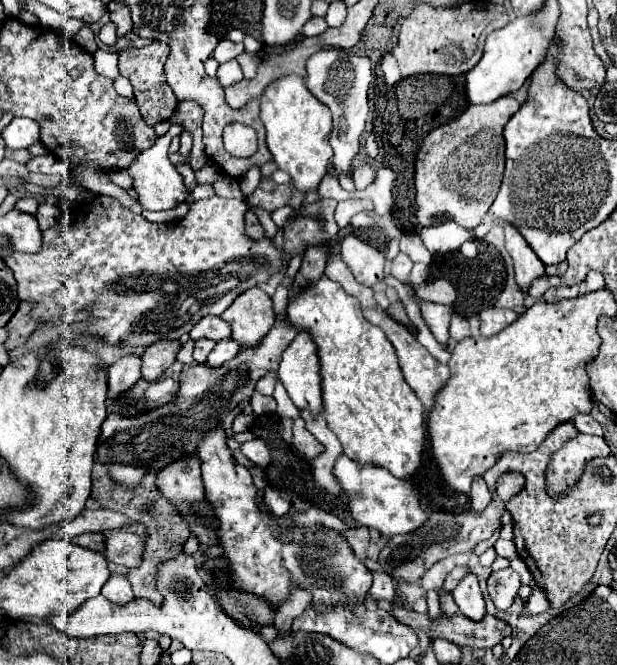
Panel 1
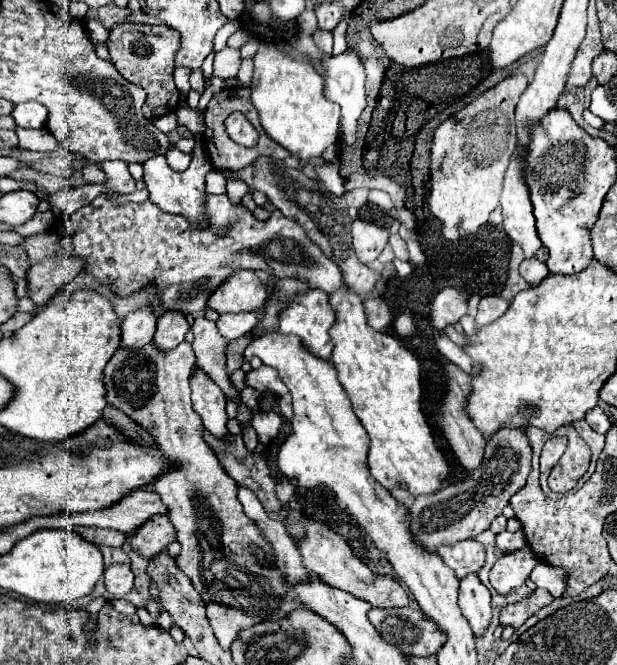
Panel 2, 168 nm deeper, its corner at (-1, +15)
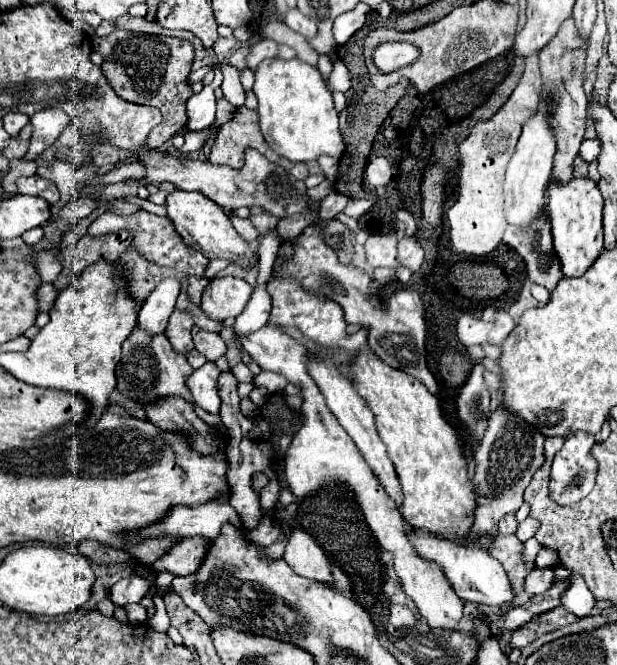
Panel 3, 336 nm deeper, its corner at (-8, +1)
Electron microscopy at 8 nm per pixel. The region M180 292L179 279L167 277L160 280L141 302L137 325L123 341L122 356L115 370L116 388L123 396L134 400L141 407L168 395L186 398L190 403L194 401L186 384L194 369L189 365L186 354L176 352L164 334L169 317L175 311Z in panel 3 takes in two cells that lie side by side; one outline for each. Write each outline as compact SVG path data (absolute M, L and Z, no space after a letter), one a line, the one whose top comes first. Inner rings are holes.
M163 278L141 302L137 325L151 335L166 330L171 313L175 311L181 282L177 278Z
M135 325L134 330L123 341L122 356L115 370L116 388L123 396L134 400L141 407L168 395L186 398L193 403L193 395L186 384L193 371L186 354L176 352L164 332L151 335Z

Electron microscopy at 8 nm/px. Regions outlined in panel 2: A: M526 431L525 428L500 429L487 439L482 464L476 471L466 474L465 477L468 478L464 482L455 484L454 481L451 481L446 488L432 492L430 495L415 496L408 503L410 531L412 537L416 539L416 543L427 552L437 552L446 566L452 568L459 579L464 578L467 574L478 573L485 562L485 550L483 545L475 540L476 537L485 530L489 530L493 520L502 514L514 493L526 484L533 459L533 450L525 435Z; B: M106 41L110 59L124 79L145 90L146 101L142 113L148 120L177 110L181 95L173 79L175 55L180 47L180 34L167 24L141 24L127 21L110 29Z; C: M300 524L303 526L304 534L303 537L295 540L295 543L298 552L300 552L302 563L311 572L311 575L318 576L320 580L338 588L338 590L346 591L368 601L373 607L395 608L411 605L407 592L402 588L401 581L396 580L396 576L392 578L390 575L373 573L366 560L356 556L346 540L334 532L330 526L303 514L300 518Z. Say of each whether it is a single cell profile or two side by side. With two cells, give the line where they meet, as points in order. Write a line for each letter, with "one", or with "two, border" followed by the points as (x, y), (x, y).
A: two, border (474, 539), (461, 539), (455, 543), (441, 546), (437, 551)
B: one
C: one

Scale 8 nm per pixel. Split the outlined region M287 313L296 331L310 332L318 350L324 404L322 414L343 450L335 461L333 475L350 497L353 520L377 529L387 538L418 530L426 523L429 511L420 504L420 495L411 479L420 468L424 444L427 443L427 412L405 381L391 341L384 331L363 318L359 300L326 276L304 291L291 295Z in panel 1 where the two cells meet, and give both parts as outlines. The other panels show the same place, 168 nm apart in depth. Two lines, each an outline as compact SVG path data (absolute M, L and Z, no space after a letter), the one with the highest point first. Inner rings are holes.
M326 276L304 291L291 295L287 313L291 326L296 331L310 332L316 344L322 378L322 414L329 429L339 439L343 454L357 466L375 465L387 469L398 479L413 479L420 468L424 444L427 443L427 412L423 402L405 381L398 355L385 332L363 318L358 299Z
M341 454L335 461L333 475L350 497L349 508L353 520L377 529L387 538L418 530L426 523L429 511L420 504L420 495L411 479L398 479L390 471L375 465L357 466L348 455Z

